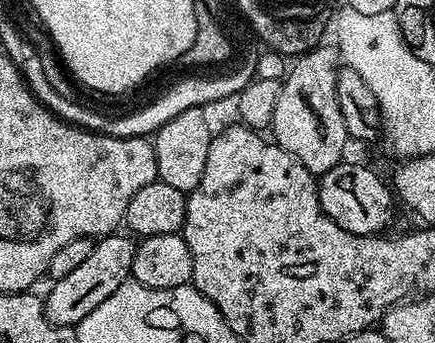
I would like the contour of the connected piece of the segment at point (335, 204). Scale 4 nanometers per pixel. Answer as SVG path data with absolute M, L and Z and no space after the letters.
M342 162L335 165L331 170L327 170L317 182L317 197L319 206L331 222L343 226L356 236L376 236L386 231L385 227L393 220L393 202L395 203L395 193L388 183L381 181L381 176L377 172L372 172L365 164L349 164Z

